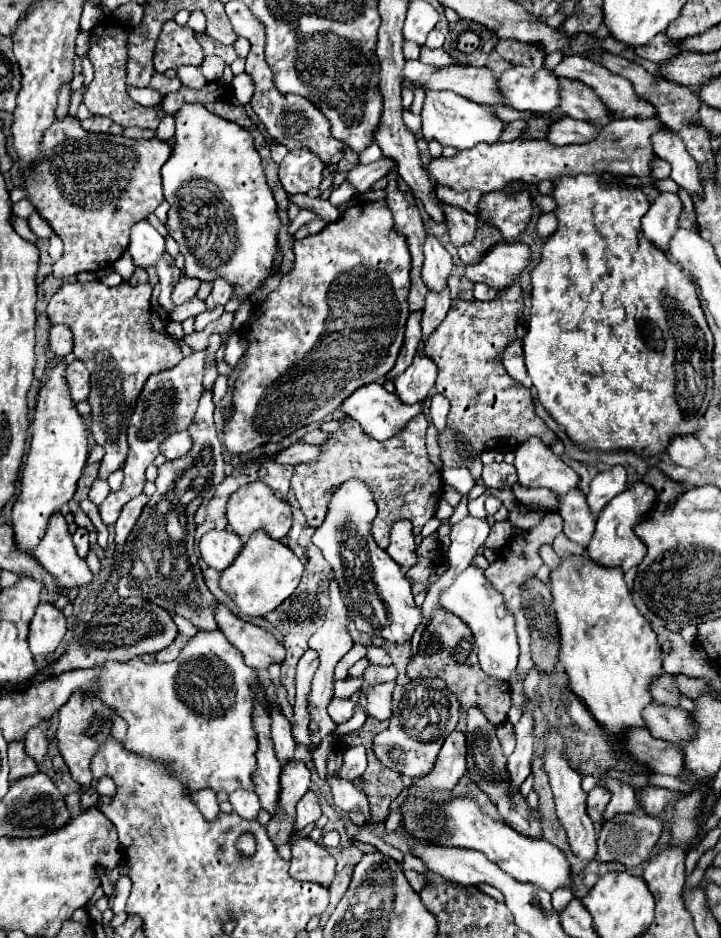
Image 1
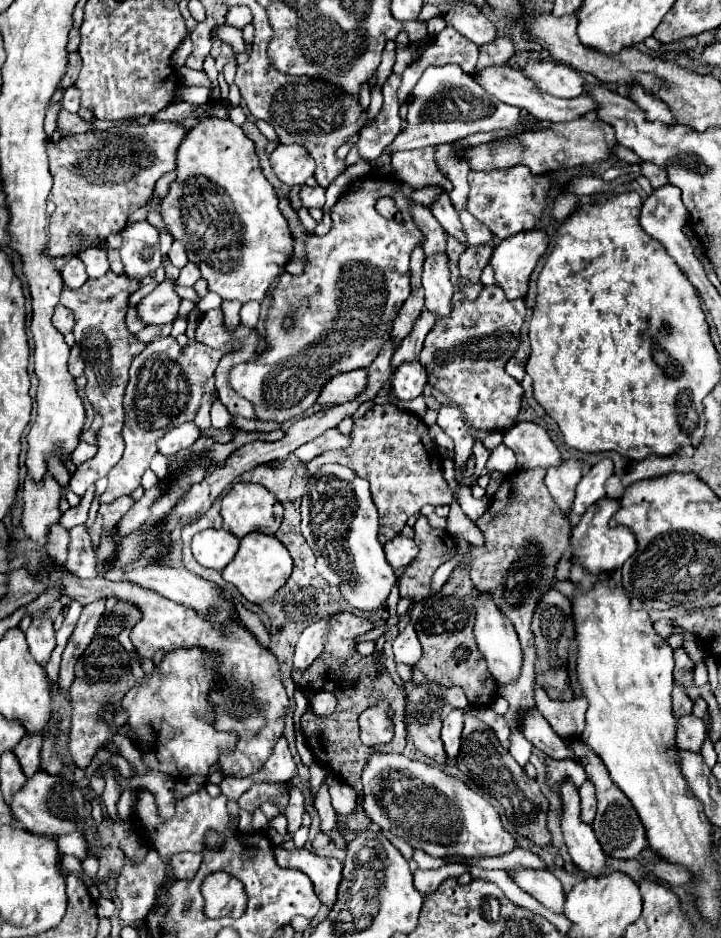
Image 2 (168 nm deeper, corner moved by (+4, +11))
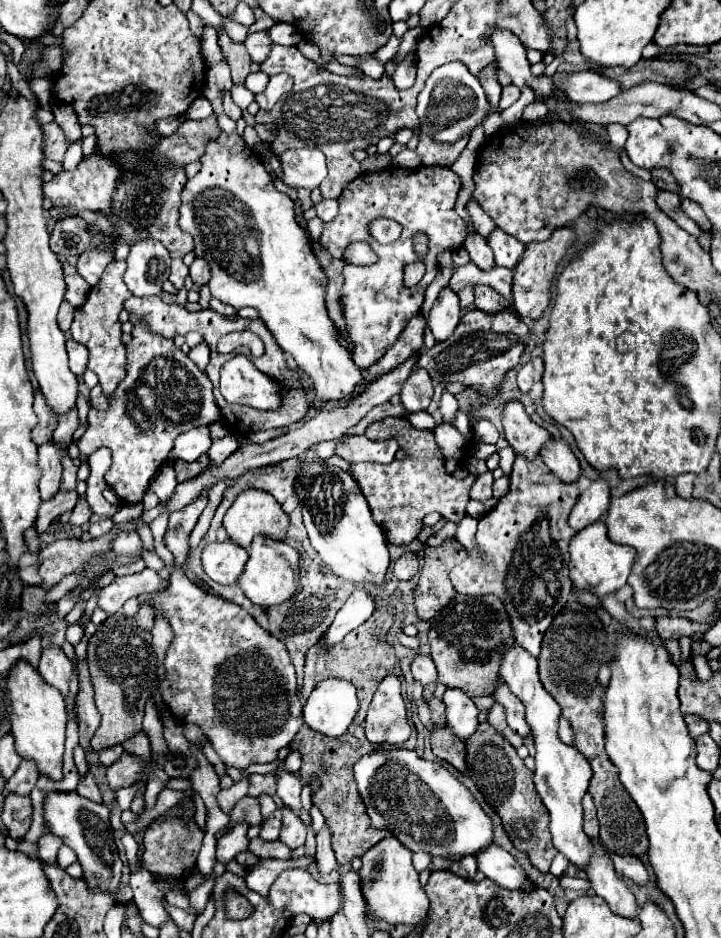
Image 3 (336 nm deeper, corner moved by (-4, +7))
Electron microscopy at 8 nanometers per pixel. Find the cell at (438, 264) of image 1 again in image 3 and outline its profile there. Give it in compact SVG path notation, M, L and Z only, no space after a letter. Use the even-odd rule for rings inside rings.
M447 287L439 293L431 315L429 315L429 327L433 331L435 341L445 341L457 327L461 319L461 307L459 307L459 297Z

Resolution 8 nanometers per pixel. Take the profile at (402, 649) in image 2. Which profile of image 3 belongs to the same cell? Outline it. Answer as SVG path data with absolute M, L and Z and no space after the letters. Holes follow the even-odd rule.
M417 655L415 661L411 663L411 671L413 671L413 677L415 681L423 683L423 685L429 685L429 683L435 683L437 689L439 689L439 683L437 683L437 669L435 669L435 663L429 655Z

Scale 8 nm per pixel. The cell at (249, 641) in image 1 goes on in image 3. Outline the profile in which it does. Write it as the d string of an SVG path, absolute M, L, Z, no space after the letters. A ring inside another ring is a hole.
M145 569L141 573L127 575L127 577L115 577L113 583L99 589L97 607L103 609L105 613L117 613L121 611L123 603L129 597L139 597L143 593L163 591L163 589L165 589L165 583L153 569Z

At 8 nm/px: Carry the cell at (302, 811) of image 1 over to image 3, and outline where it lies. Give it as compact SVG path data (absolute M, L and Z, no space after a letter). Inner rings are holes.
M283 807L283 825L281 825L279 839L289 849L297 849L305 843L305 835L307 835L305 823L301 823L301 819L289 807Z

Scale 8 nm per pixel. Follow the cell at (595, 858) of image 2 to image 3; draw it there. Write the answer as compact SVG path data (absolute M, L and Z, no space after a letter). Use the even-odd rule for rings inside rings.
M593 841L593 845L595 845L595 855L591 857L585 873L595 893L607 901L609 909L615 915L637 919L639 907L635 901L635 895L631 893L627 883L621 881L621 877L613 871L613 863L609 857L605 857L605 851L601 849L601 845L597 841Z

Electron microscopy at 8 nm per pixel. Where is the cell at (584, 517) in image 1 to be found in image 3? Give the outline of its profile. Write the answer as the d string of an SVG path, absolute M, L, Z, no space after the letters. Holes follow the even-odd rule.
M551 437L549 443L543 445L541 457L545 465L563 481L563 483L577 483L581 477L581 467L577 457L573 455L569 443L565 439Z

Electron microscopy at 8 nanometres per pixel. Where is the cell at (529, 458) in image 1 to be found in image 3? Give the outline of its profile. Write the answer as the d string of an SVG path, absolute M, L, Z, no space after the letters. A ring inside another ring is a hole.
M509 401L505 405L503 429L505 429L505 439L515 449L515 453L525 455L527 459L535 459L543 443L547 443L551 437L549 431L531 421L531 417L525 413L525 407L519 401Z

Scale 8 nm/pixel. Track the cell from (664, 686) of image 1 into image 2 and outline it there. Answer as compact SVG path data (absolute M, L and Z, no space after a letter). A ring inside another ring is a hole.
M675 683L673 685L673 713L675 713L675 717L687 715L691 711L691 707L693 707L693 701L685 693L685 685Z

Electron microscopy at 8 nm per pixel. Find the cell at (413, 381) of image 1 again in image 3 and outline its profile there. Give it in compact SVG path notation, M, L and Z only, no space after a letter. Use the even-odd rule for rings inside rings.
M413 369L401 389L401 403L405 411L415 413L427 409L431 397L433 397L433 385L429 373L425 373L425 369Z

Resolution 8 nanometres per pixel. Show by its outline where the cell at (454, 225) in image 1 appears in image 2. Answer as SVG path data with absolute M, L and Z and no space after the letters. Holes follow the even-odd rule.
M461 209L459 217L461 217L463 233L467 237L467 245L483 245L493 237L493 233L481 221L477 221L467 209Z

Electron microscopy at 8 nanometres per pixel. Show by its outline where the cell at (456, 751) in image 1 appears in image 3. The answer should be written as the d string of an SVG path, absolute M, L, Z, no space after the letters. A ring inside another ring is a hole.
M447 689L443 693L445 703L445 715L447 715L447 727L453 729L453 733L459 739L467 739L477 729L477 707L471 697L467 697L461 689Z

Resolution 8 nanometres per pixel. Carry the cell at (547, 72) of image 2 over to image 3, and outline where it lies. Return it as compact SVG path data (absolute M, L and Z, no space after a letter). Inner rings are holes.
M597 71L569 73L559 89L573 103L603 103L621 93L621 85L617 85L617 81Z

